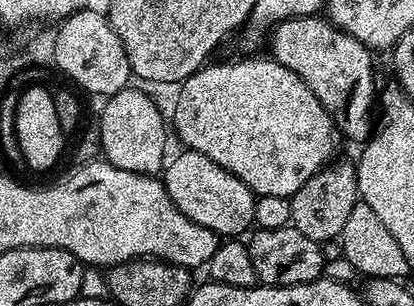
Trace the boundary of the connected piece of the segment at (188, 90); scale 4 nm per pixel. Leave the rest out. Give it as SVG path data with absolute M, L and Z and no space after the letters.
M272 57L241 58L238 62L215 62L202 66L190 78L180 83L178 90L181 91L178 92L177 103L173 106L173 118L171 114L171 126L172 129L173 126L177 129L178 140L182 142L185 150L199 152L203 156L207 156L207 160L215 160L215 164L227 168L227 172L231 172L236 178L243 180L243 184L247 184L247 188L252 190L254 195L283 196L292 199L293 194L299 192L299 188L303 188L303 184L307 184L307 180L311 180L311 176L315 176L334 161L333 153L337 150L339 131L333 122L333 117L329 115L327 108L323 108L323 104L319 104L319 100L315 100L315 92L311 92L311 88L307 88L307 84L303 84L303 80L299 80L299 76L295 76L295 72L291 72L291 68L283 68L283 64L273 61Z

